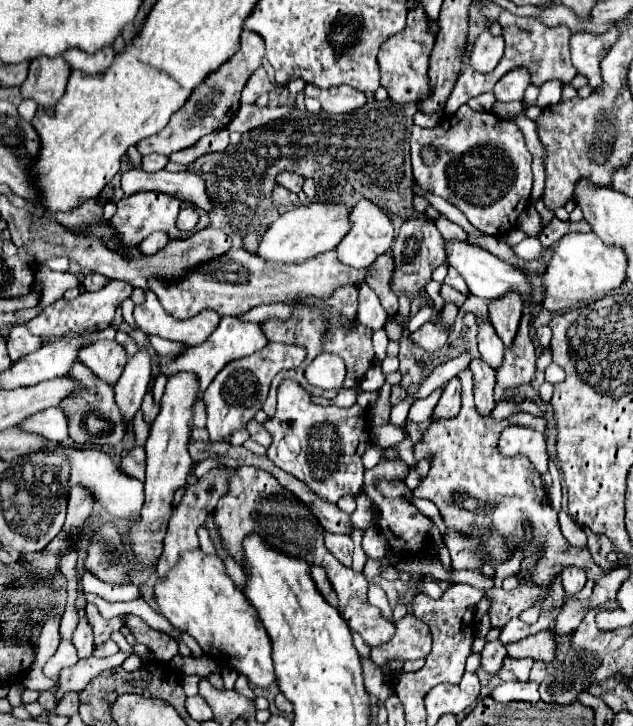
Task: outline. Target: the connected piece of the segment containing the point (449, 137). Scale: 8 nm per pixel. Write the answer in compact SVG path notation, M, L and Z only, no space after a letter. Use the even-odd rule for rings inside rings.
M462 105L452 117L444 117L436 127L422 129L418 125L412 127L410 137L410 155L412 155L412 169L416 183L434 195L440 195L448 201L452 201L454 207L458 207L466 219L482 233L486 235L504 235L518 225L518 211L516 205L522 201L528 201L532 191L532 153L526 149L524 135L520 127L514 121L506 121L496 117L494 113L476 113L468 105ZM422 147L436 147L438 149L438 161L432 165L422 163L420 151Z

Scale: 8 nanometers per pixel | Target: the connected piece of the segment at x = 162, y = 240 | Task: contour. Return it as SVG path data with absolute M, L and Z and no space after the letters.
M152 233L152 235L148 235L140 245L138 245L138 249L140 249L140 253L144 253L144 255L154 255L156 251L160 251L160 247L164 247L168 243L168 235L164 235L164 233Z

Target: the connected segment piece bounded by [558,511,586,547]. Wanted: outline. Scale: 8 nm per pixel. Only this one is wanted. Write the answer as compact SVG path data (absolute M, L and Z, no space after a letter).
M560 511L558 513L558 521L560 521L560 527L562 527L562 535L570 541L570 543L576 543L578 547L580 545L586 545L586 533L582 531L580 525L576 525L570 515L566 511Z

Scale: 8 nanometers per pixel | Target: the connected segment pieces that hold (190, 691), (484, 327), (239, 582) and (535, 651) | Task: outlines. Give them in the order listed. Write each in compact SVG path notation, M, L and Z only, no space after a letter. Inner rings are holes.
M190 675L182 680L182 687L186 693L186 696L192 697L198 694L198 683L200 677L198 675Z
M488 321L478 323L478 327L480 327L478 329L478 351L492 369L498 369L504 357L504 343L500 341L500 337L496 335L494 327Z
M222 542L221 544L226 555L226 558L224 559L226 571L233 580L235 586L243 591L246 580L243 569L234 561L234 559L232 559L232 557L230 557L228 550L224 547Z
M540 631L516 643L506 645L506 649L508 649L508 657L512 659L532 657L532 659L542 659L548 663L554 659L554 637L548 631Z

